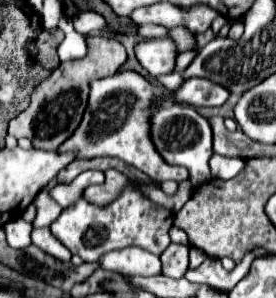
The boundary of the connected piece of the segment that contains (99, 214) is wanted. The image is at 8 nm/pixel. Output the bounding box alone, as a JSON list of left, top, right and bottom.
[51,181,173,261]

